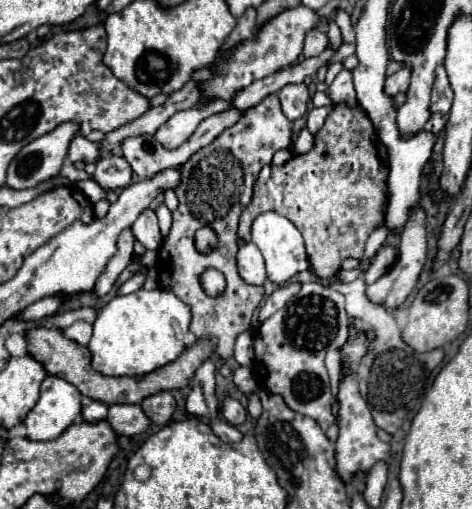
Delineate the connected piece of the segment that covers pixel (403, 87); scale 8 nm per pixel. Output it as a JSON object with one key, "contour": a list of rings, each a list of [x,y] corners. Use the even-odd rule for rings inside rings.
{"contour":[[[401,67],[397,73],[387,77],[385,81],[385,95],[397,95],[407,91],[407,81],[409,81],[409,69]]]}

